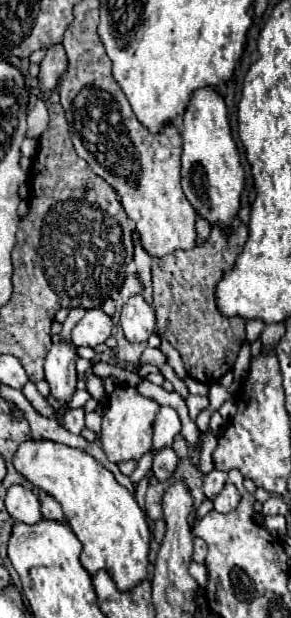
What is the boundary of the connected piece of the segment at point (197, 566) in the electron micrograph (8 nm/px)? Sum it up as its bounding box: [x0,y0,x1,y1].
[189,563,207,587]

